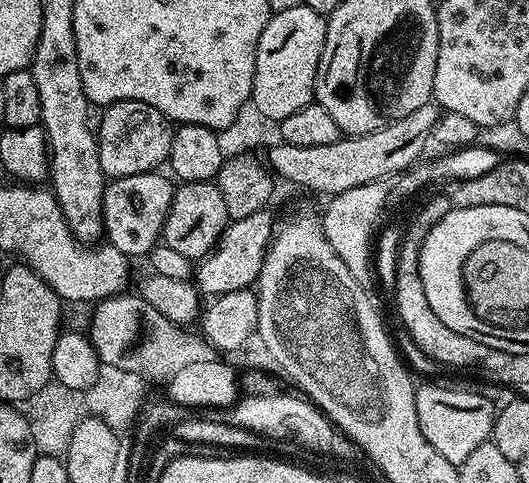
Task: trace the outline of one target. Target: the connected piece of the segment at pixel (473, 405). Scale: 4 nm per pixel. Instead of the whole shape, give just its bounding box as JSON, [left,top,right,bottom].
[415,382,495,464]

